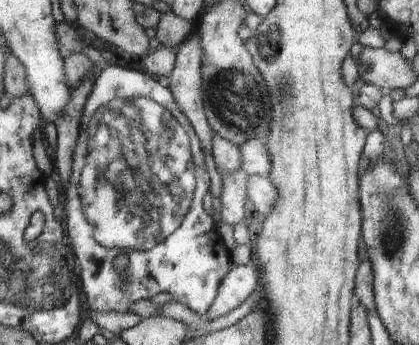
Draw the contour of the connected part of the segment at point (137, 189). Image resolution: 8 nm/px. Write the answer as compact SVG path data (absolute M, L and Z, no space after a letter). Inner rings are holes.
M108 66L100 72L95 85L84 105L82 121L80 121L80 137L72 155L72 173L68 179L68 187L64 194L65 215L63 221L68 223L68 242L72 245L72 252L80 265L80 283L84 283L87 294L87 304L92 311L110 313L128 313L130 307L137 301L150 300L160 293L168 293L174 302L186 305L194 313L203 316L214 302L218 288L228 271L234 265L231 253L224 245L224 241L215 225L214 219L204 211L203 199L210 190L210 177L207 171L205 157L200 141L192 128L191 121L184 115L182 109L176 104L174 93L169 87L161 85L158 79L150 76L143 70L135 71L119 66ZM128 256L128 265L124 273L114 267L115 257Z

